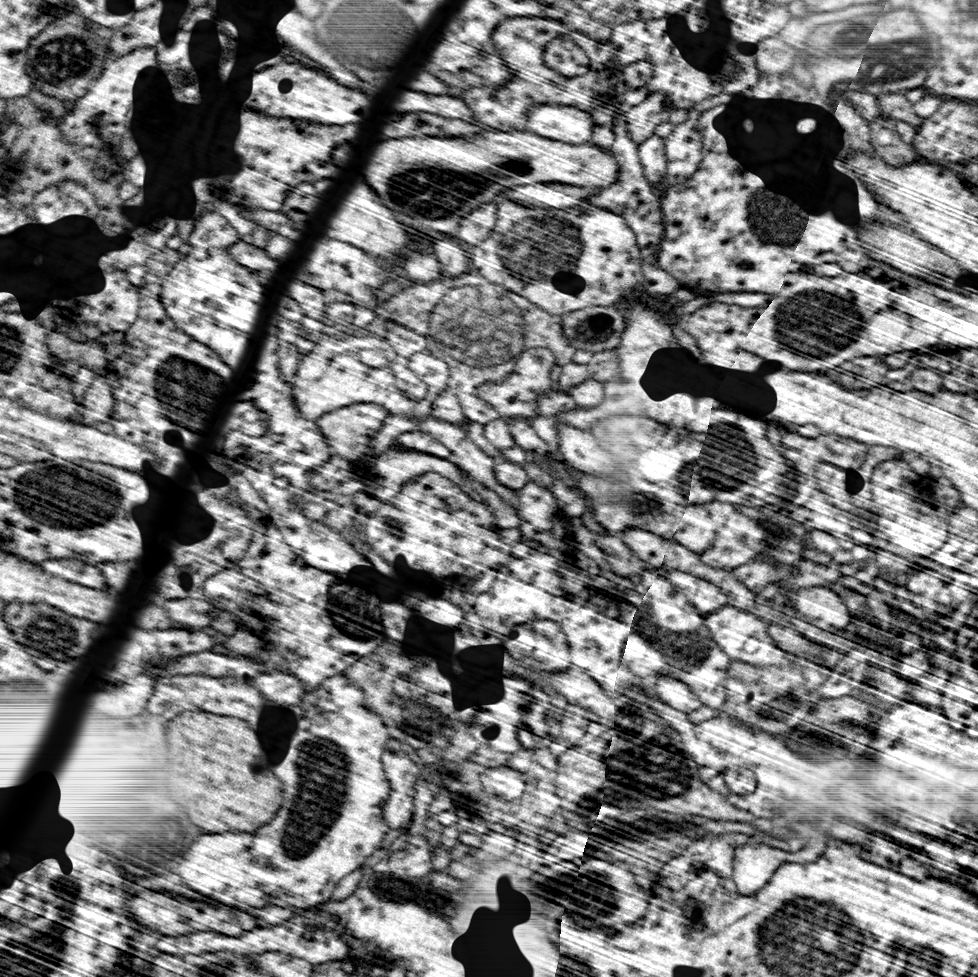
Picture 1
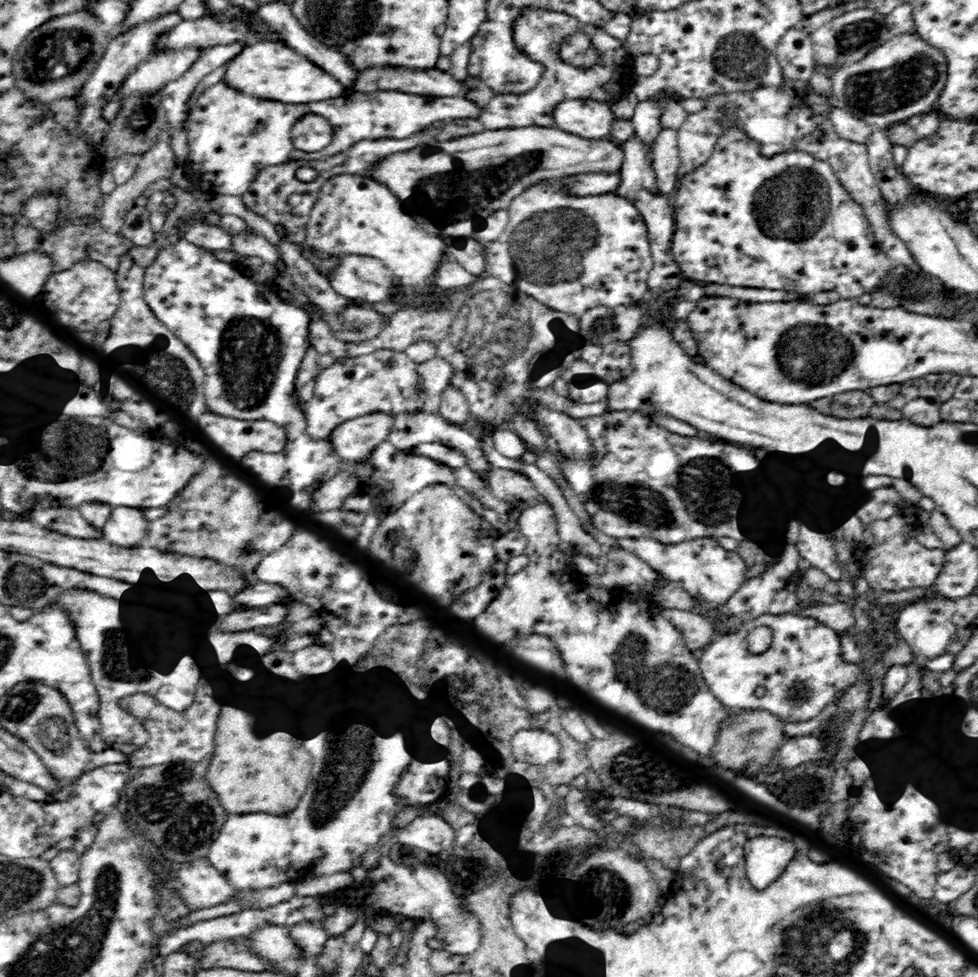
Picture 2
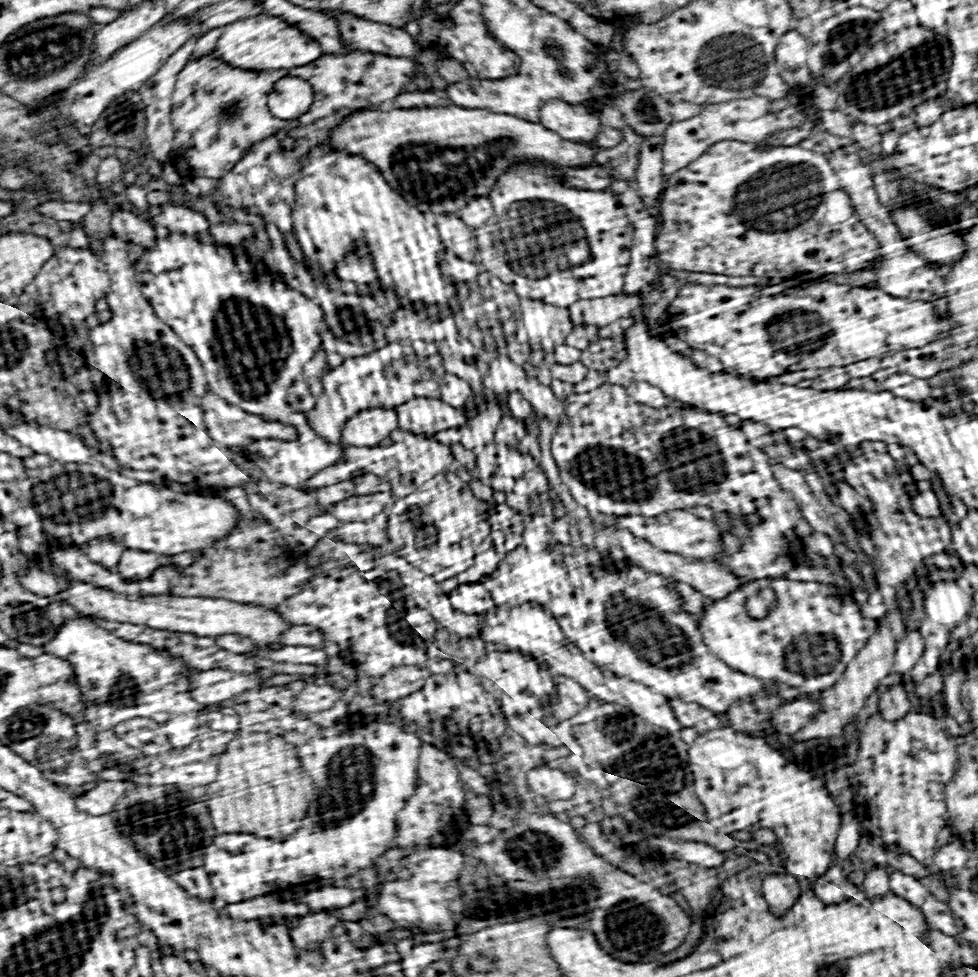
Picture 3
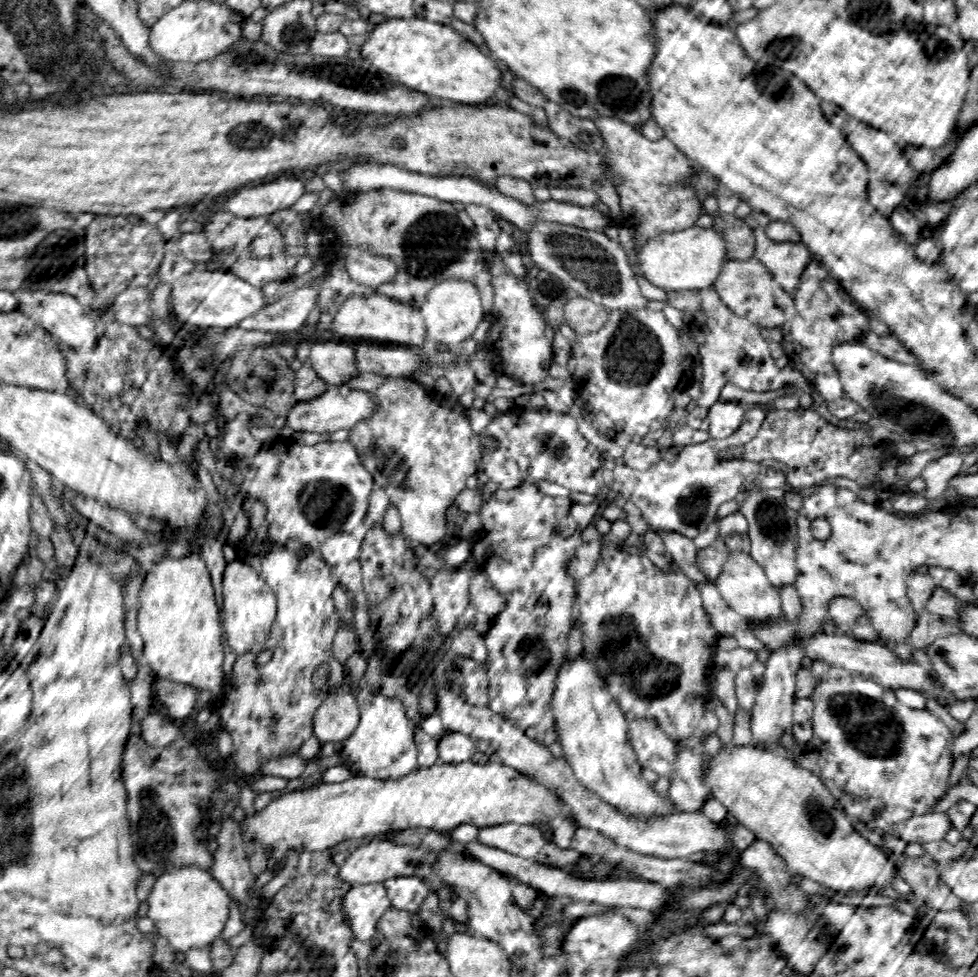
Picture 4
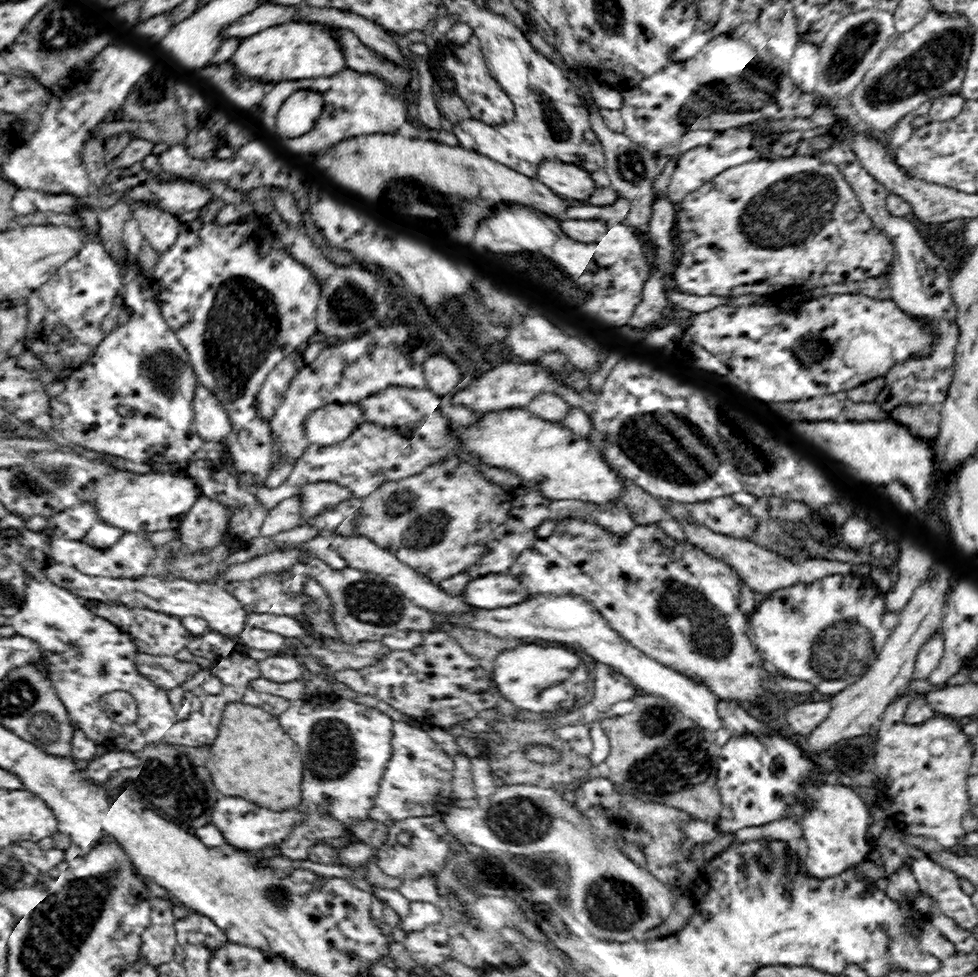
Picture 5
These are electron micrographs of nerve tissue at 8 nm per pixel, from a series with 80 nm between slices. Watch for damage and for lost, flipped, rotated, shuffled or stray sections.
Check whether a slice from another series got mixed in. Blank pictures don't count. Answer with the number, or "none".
4

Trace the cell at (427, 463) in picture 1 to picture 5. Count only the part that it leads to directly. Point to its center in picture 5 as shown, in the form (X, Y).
(378, 465)

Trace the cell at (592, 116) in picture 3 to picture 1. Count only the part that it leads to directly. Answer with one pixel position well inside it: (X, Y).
(573, 126)

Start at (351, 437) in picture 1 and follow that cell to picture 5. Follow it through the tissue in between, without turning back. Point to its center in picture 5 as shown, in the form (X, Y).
(328, 425)

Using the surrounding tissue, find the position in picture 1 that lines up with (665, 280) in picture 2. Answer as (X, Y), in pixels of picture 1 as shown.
(658, 286)

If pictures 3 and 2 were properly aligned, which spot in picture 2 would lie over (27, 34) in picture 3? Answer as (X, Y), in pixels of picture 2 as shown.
(46, 38)

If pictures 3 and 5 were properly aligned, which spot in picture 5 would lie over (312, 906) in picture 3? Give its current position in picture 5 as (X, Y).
(317, 865)

